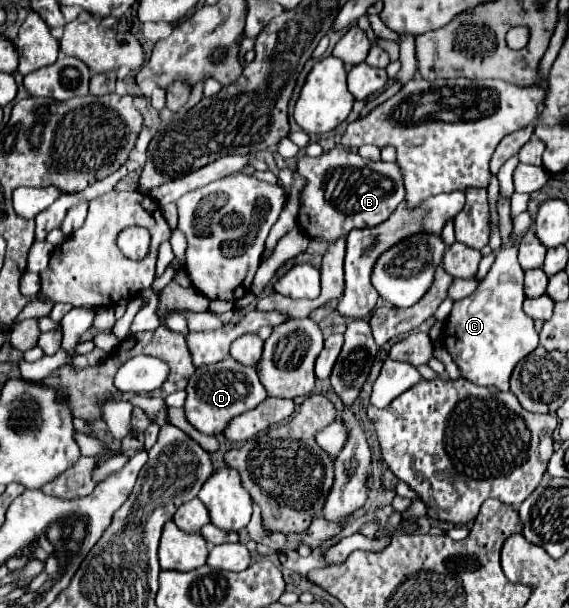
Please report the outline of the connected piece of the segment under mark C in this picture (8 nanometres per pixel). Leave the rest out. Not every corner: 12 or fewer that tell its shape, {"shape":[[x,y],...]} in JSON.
{"shape":[[514,219],[510,247],[486,279],[453,304],[443,343],[474,385],[508,389],[538,347],[524,315]]}

